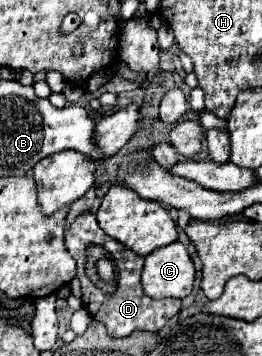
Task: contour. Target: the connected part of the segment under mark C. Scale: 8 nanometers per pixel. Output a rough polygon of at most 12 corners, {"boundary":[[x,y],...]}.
{"boundary":[[182,242],[146,256],[150,298],[184,298],[196,268]]}

